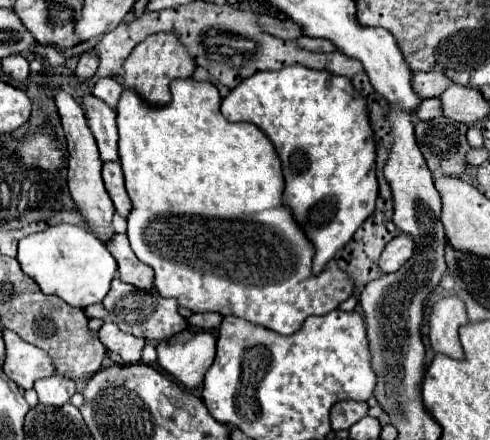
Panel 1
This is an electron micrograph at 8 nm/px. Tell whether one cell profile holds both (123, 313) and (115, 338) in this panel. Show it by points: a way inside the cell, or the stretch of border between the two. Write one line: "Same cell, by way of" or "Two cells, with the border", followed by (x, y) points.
Two cells, with the border (106, 320), (113, 322), (114, 324), (117, 324), (123, 331), (129, 332), (130, 334), (137, 336), (138, 338), (145, 338), (148, 341)

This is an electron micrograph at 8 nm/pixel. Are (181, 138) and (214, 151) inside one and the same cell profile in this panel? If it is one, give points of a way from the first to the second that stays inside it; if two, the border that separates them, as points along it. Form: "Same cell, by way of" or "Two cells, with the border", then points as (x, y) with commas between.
Same cell, by way of (198, 148)

